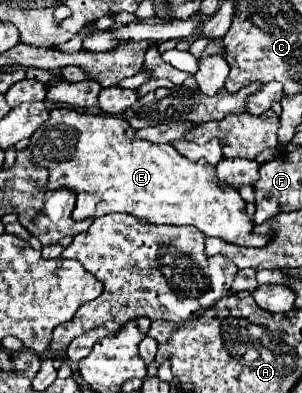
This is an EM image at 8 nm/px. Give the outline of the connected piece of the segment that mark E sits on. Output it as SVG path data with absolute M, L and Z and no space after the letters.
M65 107L53 109L51 133L45 133L45 127L37 129L29 147L33 151L35 163L49 169L49 189L69 187L77 193L77 205L73 211L75 221L89 217L95 219L107 213L127 213L143 223L153 225L193 225L205 237L219 237L227 243L243 247L265 247L273 239L273 235L251 235L255 225L245 211L245 201L235 187L223 185L217 179L213 165L207 161L191 161L171 145L149 145L149 141L137 139L135 129L131 129L123 117L85 115Z

